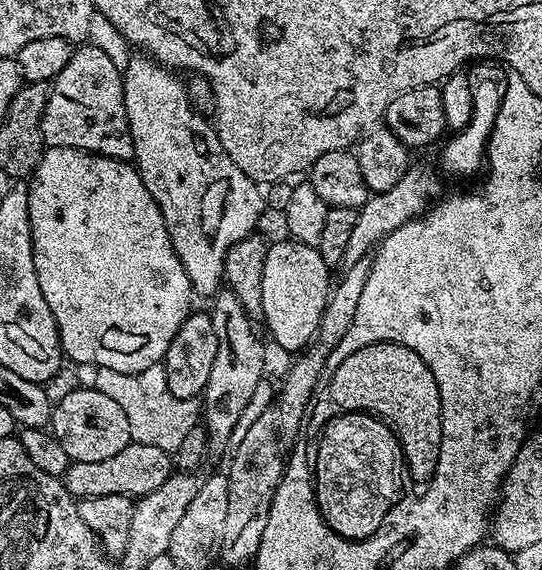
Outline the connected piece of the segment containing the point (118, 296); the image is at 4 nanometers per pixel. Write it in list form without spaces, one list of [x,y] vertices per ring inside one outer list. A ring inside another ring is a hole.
[[[46,147],[45,153],[41,155],[37,171],[33,173],[27,187],[31,210],[35,274],[39,278],[39,290],[43,290],[43,298],[47,298],[47,306],[51,306],[51,314],[55,314],[62,353],[68,359],[70,356],[77,364],[93,364],[94,369],[119,370],[123,374],[135,374],[161,364],[167,354],[167,346],[171,346],[171,338],[175,338],[175,330],[179,330],[179,326],[183,326],[183,322],[189,317],[191,311],[189,299],[194,299],[195,293],[189,284],[187,270],[183,270],[183,262],[179,262],[171,246],[171,238],[167,234],[163,214],[155,198],[151,198],[147,186],[143,186],[143,178],[138,174],[136,167],[124,160],[96,156],[93,152],[84,152],[74,148]]]

